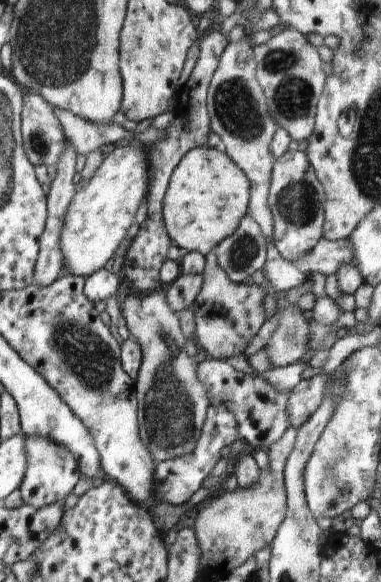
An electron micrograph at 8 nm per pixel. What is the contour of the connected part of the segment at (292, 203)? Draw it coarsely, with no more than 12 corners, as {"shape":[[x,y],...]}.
{"shape":[[306,152],[274,160],[273,241],[289,261],[322,238],[325,192]]}

